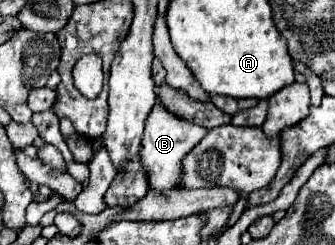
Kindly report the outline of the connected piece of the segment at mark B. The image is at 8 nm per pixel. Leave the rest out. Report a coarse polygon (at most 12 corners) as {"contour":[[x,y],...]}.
{"contour":[[151,110],[141,164],[151,190],[181,188],[183,158],[207,130]]}

